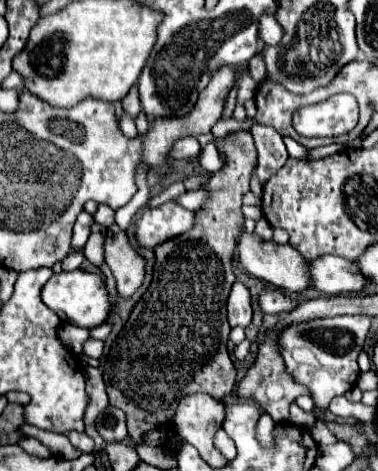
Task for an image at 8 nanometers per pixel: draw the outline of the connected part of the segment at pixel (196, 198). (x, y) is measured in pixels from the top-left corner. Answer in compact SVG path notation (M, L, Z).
M197 189L197 191L185 191L185 193L179 195L175 201L177 201L179 205L195 211L195 209L205 201L205 197L207 197L207 193L205 193L203 189Z

